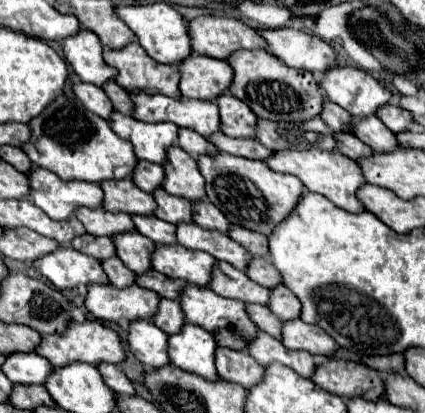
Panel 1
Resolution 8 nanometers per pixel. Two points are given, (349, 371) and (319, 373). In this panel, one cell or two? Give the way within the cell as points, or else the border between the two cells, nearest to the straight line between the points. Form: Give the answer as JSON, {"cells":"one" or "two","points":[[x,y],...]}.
{"cells":"one","points":[[334,368]]}

